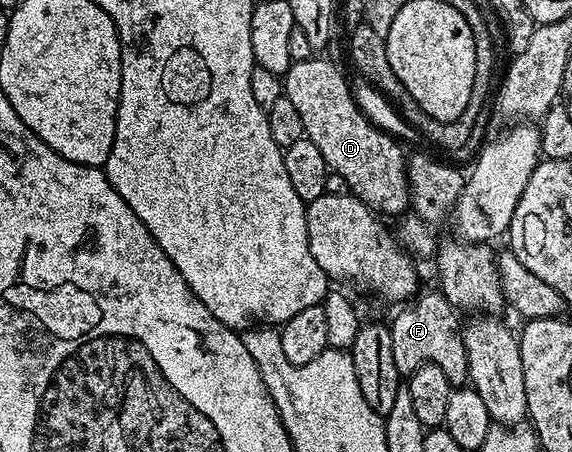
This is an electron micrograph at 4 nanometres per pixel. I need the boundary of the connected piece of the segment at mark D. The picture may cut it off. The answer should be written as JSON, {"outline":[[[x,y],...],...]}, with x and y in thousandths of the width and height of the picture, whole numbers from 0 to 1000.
{"outline":[[[547,124],[512,137],[502,164],[495,166],[497,215],[514,230],[521,257],[528,257],[528,283],[531,303],[540,305],[556,336],[563,336],[563,354],[570,354],[575,378],[600,389],[605,398],[612,427],[626,442],[633,442],[659,476],[699,473],[717,456],[720,416],[713,409],[713,363],[710,338],[678,296],[670,296],[654,272],[643,270],[643,261],[622,237],[615,219],[615,199],[601,175],[601,164],[580,137],[559,128],[566,124]]]}

